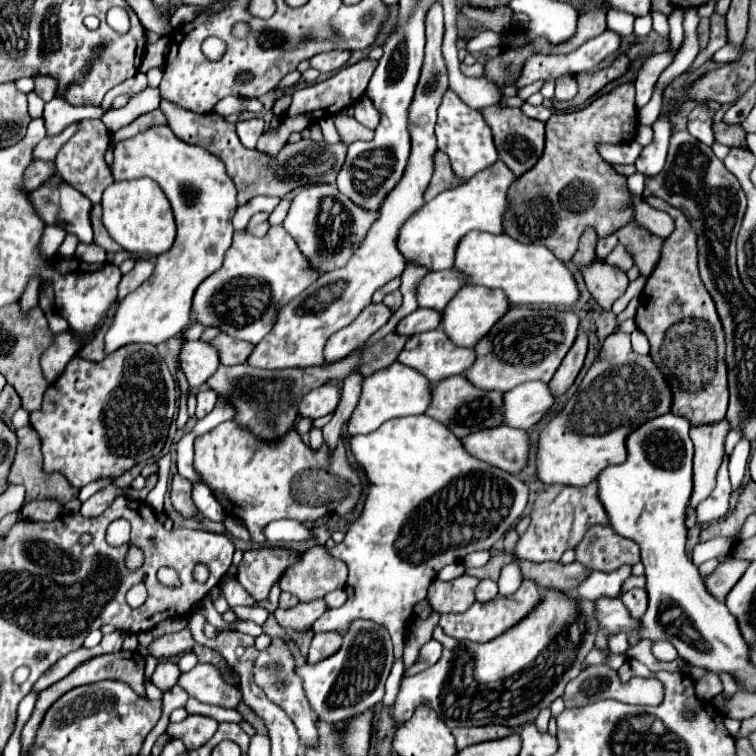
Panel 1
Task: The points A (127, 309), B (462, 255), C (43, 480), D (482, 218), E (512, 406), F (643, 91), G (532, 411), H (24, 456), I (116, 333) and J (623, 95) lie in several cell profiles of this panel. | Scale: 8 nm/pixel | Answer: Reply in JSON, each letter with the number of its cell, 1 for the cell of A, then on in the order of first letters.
{"A":1,"B":2,"C":3,"D":4,"E":5,"F":6,"G":5,"H":3,"I":1,"J":7}

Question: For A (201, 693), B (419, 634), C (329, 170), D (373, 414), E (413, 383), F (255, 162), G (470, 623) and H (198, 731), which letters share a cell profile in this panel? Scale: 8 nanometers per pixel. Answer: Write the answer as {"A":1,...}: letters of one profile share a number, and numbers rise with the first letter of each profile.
{"A":1,"B":2,"C":3,"D":4,"E":4,"F":3,"G":5,"H":6}

